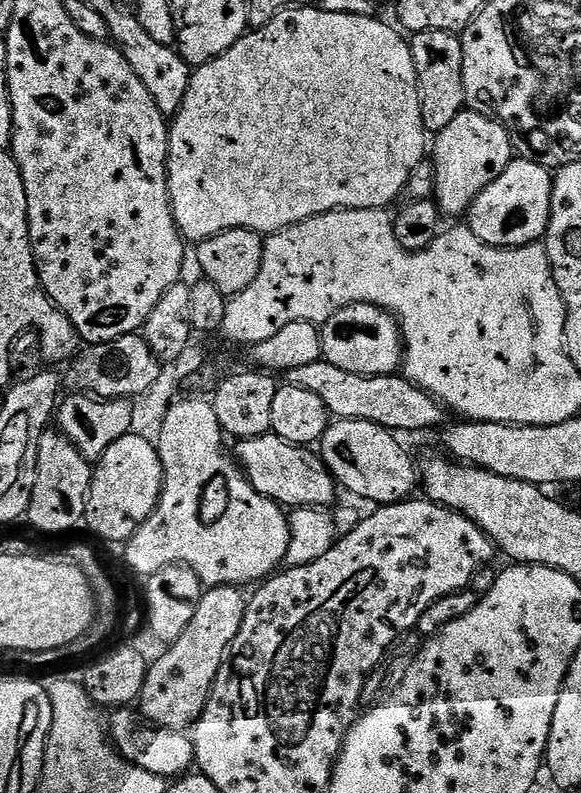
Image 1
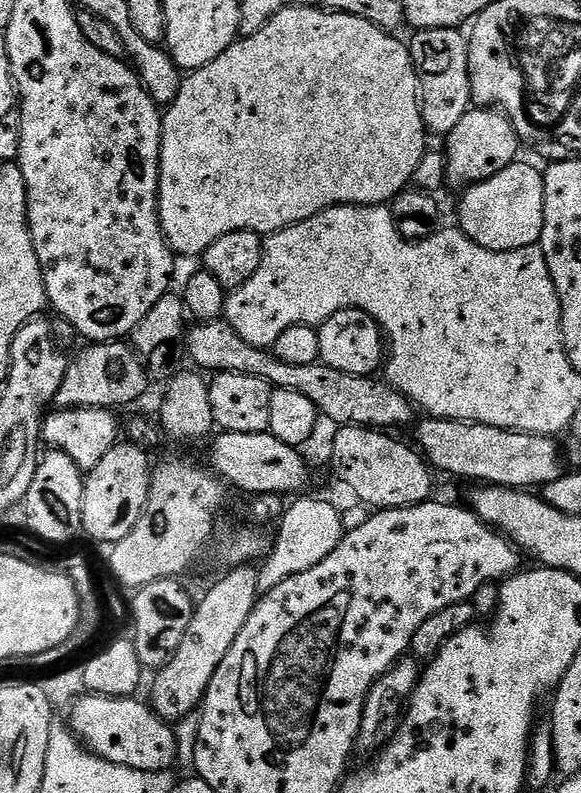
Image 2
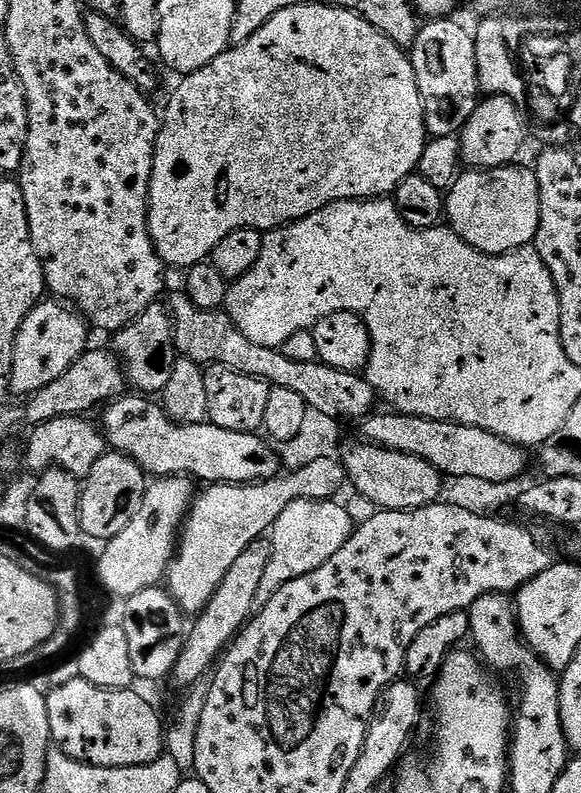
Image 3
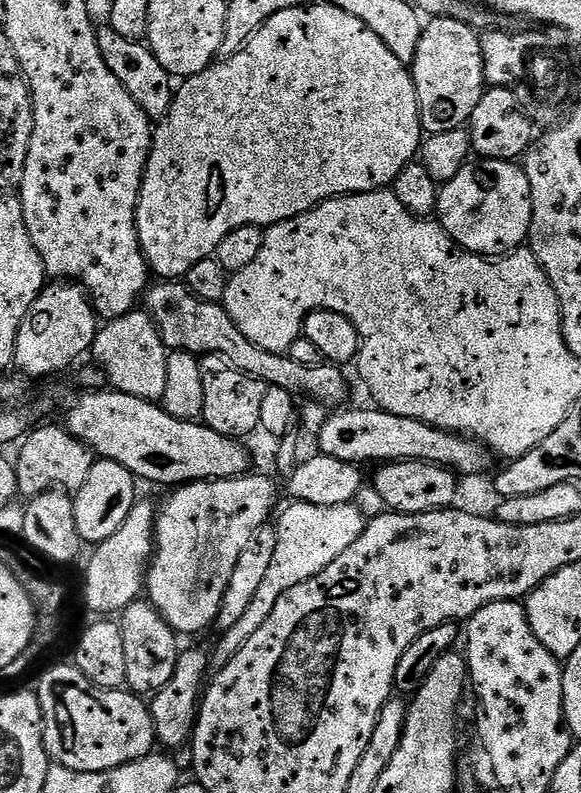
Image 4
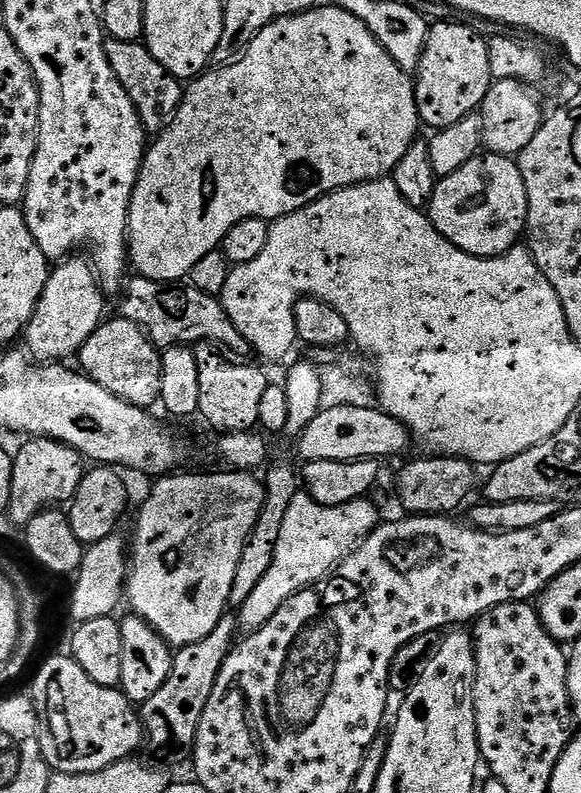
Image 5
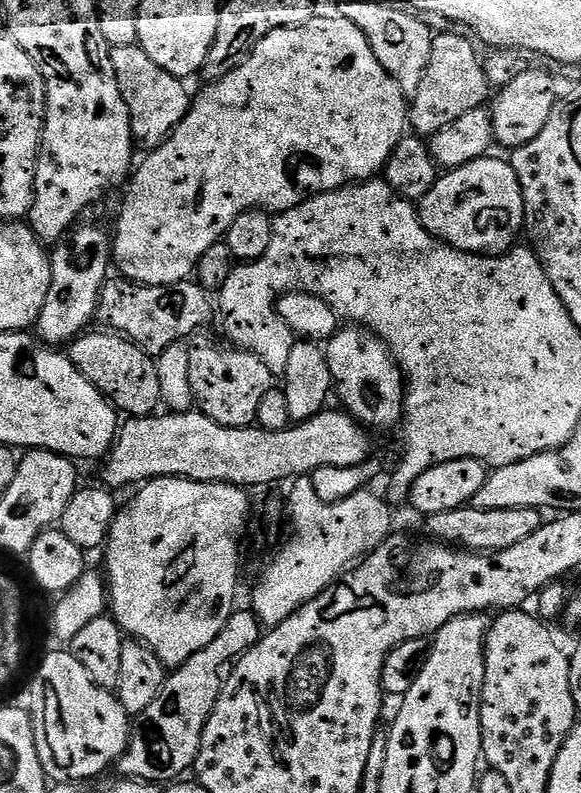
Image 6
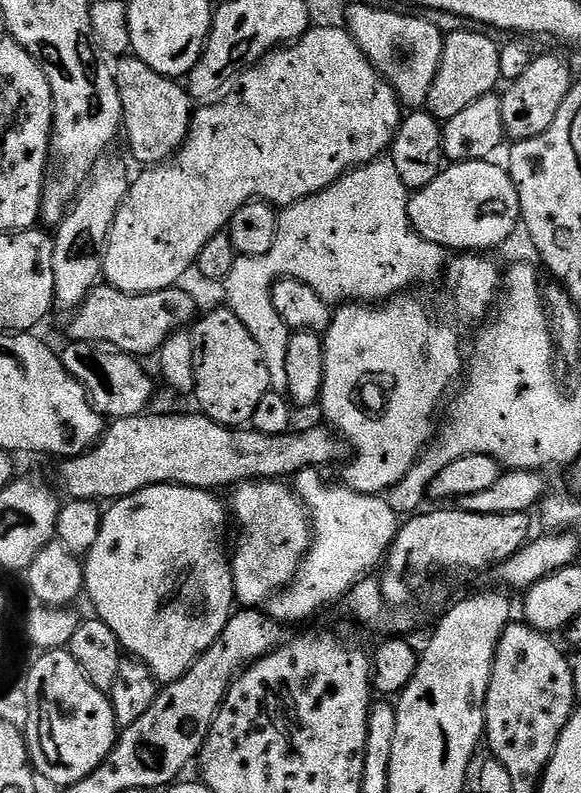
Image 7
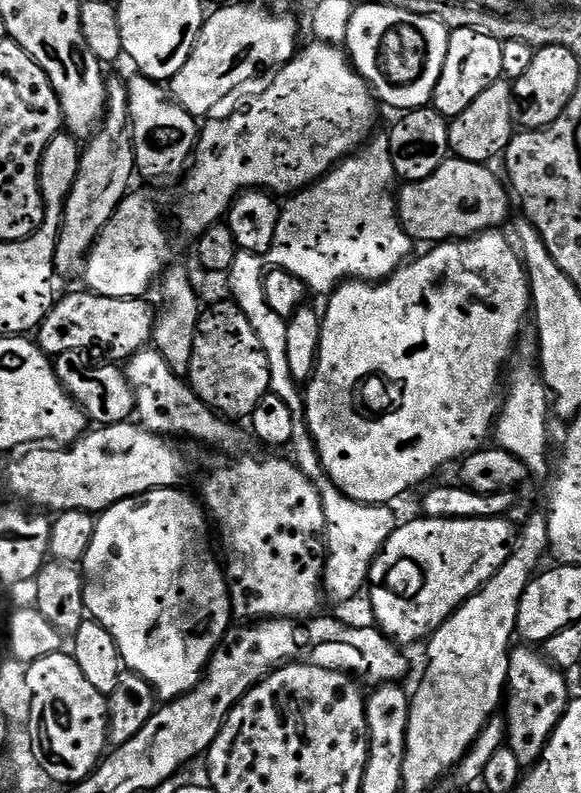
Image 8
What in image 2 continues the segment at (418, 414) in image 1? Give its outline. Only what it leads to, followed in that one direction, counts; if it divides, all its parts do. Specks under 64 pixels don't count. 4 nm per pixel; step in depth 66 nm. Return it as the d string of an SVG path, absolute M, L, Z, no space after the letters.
M223 319L193 323L186 332L186 352L191 363L193 360L197 364L197 369L209 368L209 373L212 374L250 374L250 378L262 378L267 384L272 385L273 389L285 388L298 394L306 394L306 398L310 398L310 402L314 402L314 406L320 411L321 417L325 421L333 420L336 426L392 430L395 424L413 423L412 401L406 399L400 391L383 379L342 374L342 370L334 370L322 362L290 366L271 351L250 346L250 342L242 339Z

